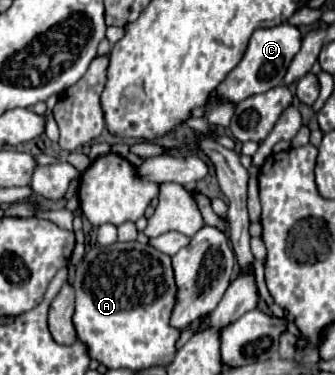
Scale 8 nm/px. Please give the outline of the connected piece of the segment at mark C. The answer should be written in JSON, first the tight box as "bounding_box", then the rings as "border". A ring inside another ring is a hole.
{"bounding_box":[209,23,301,107],"border":[[[281,23],[271,29],[257,29],[249,41],[249,47],[239,61],[239,65],[227,75],[227,79],[209,95],[209,105],[217,107],[221,103],[233,103],[237,105],[239,101],[245,101],[251,95],[265,93],[273,87],[285,85],[285,73],[293,61],[293,55],[301,47],[301,33],[297,27],[289,23]]]}

